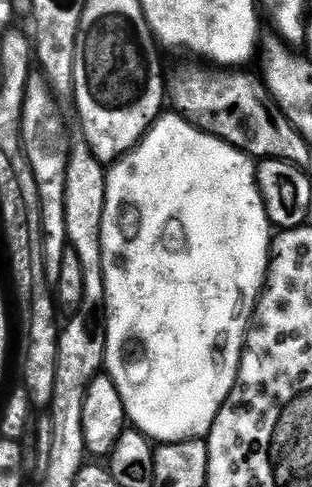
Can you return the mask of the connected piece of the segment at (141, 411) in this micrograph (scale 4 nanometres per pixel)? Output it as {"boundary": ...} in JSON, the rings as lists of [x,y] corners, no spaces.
{"boundary":[[[161,115],[144,137],[119,159],[111,162],[106,176],[106,203],[102,211],[102,267],[104,268],[104,307],[106,310],[106,351],[104,369],[106,376],[118,387],[124,404],[124,417],[145,437],[156,443],[194,441],[207,438],[218,411],[226,403],[236,382],[240,356],[244,353],[244,339],[252,324],[256,302],[264,291],[268,276],[270,250],[274,229],[264,209],[260,195],[258,169],[253,158],[240,149],[227,145],[222,139],[211,137],[189,123],[183,115]]]}

